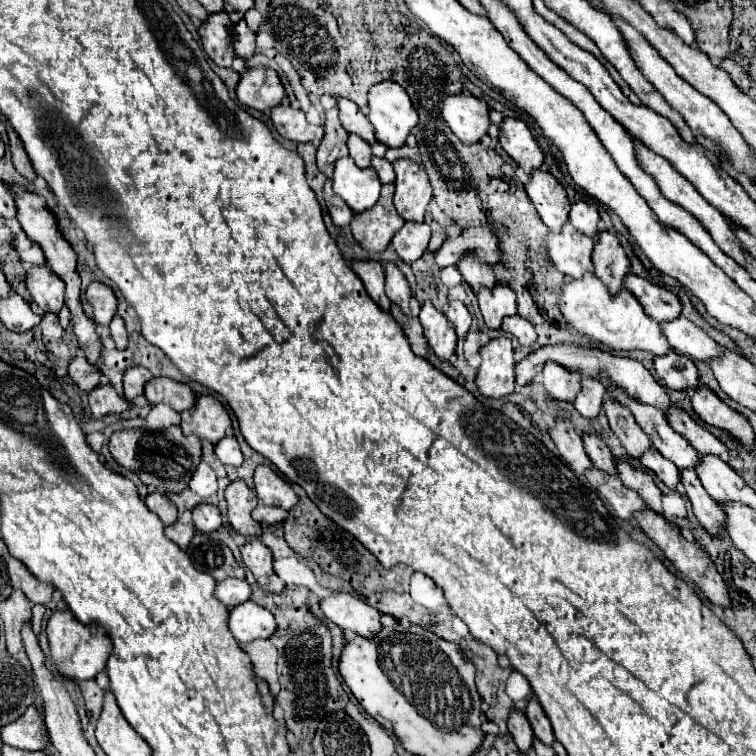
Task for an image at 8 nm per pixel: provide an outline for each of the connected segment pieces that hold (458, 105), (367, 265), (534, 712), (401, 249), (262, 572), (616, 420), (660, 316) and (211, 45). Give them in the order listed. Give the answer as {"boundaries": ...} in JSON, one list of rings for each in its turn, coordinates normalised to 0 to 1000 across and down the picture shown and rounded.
{"boundaries":[[[[603,124],[590,130],[585,153],[593,169],[614,188],[630,190],[638,180],[646,177],[648,167],[648,143],[640,132],[624,124]]],[[[466,344],[466,357],[476,365],[481,373],[481,381],[487,384],[489,394],[505,407],[516,410],[516,397],[508,386],[508,354],[497,344]]],[[[701,923],[698,926],[698,934],[696,934],[696,947],[704,958],[704,966],[706,966],[706,974],[714,976],[720,984],[730,984],[733,981],[733,968],[730,968],[730,960],[728,960],[728,952],[722,947],[722,942],[717,939],[717,934],[712,931],[709,923]]],[[[534,294],[534,299],[521,310],[519,328],[532,341],[532,347],[550,347],[569,320],[569,299],[563,294]]],[[[333,712],[317,725],[317,730],[320,730],[323,746],[333,754],[333,759],[339,762],[339,767],[344,770],[344,775],[349,780],[370,783],[376,778],[376,770],[365,762],[365,757],[360,751],[360,728],[354,722],[349,722],[339,712]]],[[[807,524],[799,526],[799,545],[804,550],[807,566],[823,582],[823,590],[828,593],[828,598],[839,608],[844,608],[852,601],[852,595],[857,595],[862,590],[862,585],[857,585],[857,577],[852,574],[852,569],[847,569],[847,563],[841,563],[836,545]]],[[[831,362],[825,378],[844,394],[852,413],[868,426],[894,423],[902,413],[902,399],[897,397],[897,392],[878,378],[862,376],[860,370],[839,362]]],[[[286,16],[275,19],[275,24],[262,34],[262,45],[272,71],[288,87],[304,87],[307,77],[312,74],[307,66],[307,37],[310,32],[302,29],[302,19]]]]}

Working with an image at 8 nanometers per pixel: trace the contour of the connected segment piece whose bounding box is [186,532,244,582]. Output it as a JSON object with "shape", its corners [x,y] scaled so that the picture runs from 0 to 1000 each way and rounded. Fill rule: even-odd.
{"shape":[[[259,704],[246,730],[262,754],[280,759],[288,770],[307,762],[323,765],[323,751],[312,743],[307,728],[296,717],[280,714],[275,706]]]}

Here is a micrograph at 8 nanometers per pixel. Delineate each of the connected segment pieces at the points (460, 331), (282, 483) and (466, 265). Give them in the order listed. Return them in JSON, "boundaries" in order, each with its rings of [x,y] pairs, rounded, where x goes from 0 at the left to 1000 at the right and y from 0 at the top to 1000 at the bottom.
{"boundaries":[[[[601,397],[601,399],[595,399],[595,410],[590,415],[593,415],[593,423],[598,426],[606,447],[614,447],[619,434],[622,434],[622,426],[624,426],[624,418],[622,418],[619,407],[611,399]]],[[[357,616],[339,619],[336,648],[349,667],[370,669],[376,675],[384,675],[394,664],[394,656],[384,646],[384,640],[373,630],[368,630],[368,624],[362,624]]],[[[624,331],[614,333],[614,339],[606,347],[606,354],[608,354],[614,370],[624,381],[632,381],[632,378],[653,378],[653,373],[656,373],[656,365],[651,360],[651,352],[646,347],[638,347],[635,341],[630,341],[630,336]]]]}

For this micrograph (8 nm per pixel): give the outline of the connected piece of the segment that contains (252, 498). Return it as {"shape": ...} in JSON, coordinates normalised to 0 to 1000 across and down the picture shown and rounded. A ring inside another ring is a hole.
{"shape":[[[320,635],[304,638],[304,643],[299,646],[299,664],[302,664],[302,688],[315,706],[341,709],[347,704],[347,696],[331,683],[331,677],[341,667],[341,659],[325,643],[325,638]]]}

